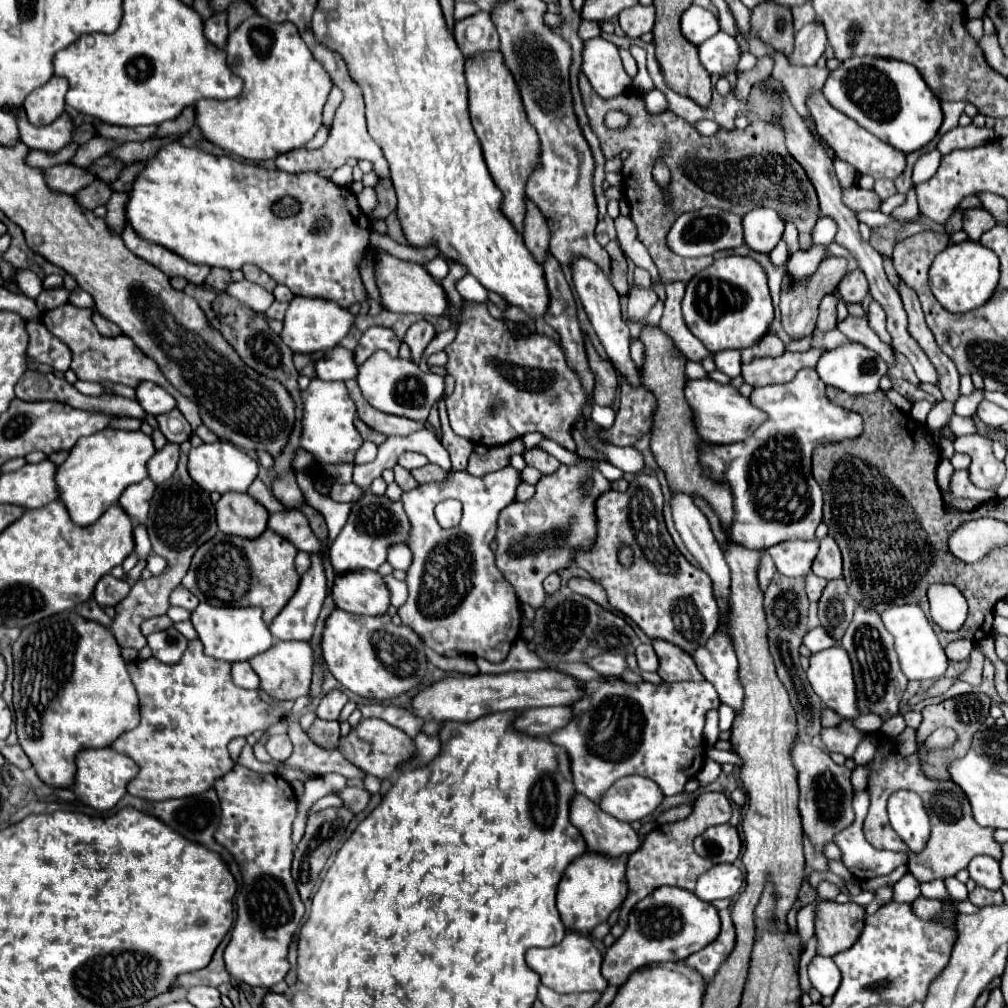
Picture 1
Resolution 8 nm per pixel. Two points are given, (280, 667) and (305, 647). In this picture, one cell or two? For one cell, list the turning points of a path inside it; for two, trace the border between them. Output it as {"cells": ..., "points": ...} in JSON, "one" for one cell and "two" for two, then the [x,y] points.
{"cells":"one","points":[[276,664],[278,655]]}

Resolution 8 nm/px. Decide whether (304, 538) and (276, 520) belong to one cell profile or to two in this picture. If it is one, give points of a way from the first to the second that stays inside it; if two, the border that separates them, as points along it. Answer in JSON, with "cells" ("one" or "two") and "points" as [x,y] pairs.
{"cells":"one","points":[[292,528]]}

